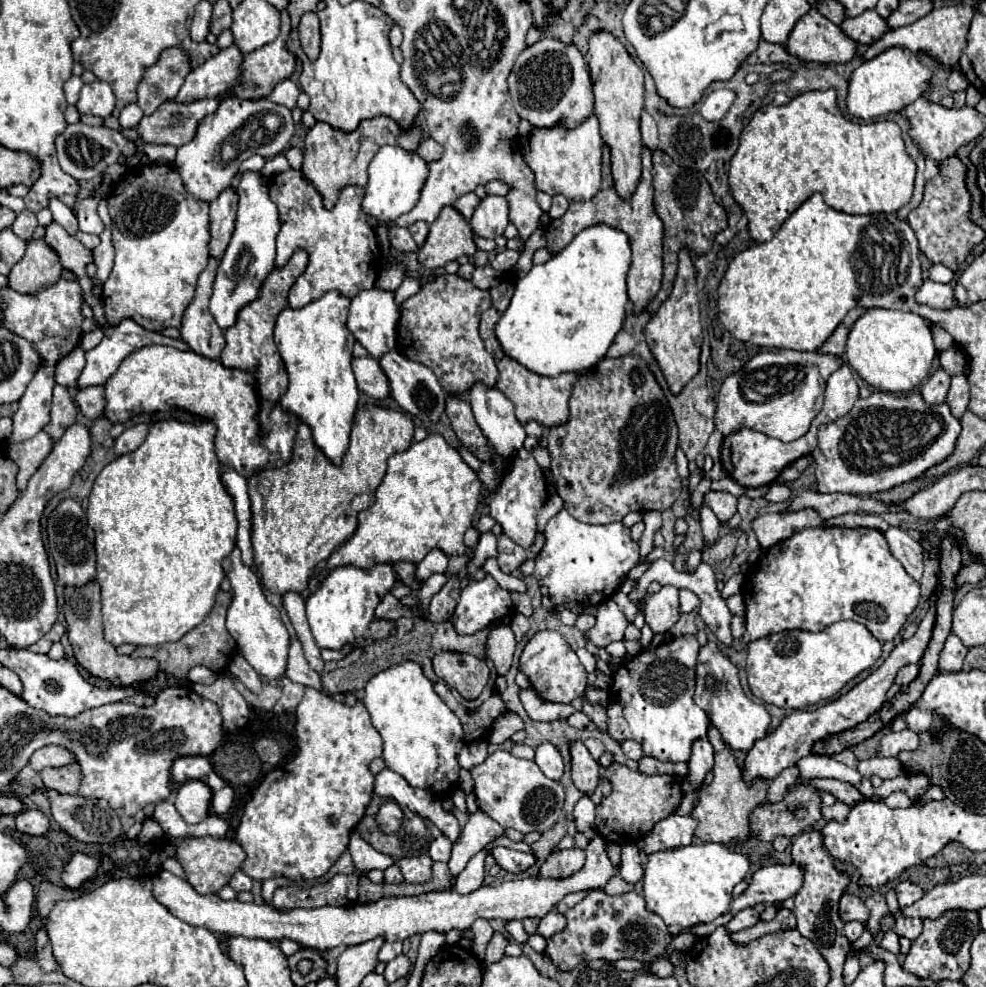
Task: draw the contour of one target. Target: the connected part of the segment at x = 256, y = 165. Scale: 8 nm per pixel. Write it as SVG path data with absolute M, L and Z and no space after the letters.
M251 156L251 158L247 158L245 162L241 162L241 166L239 166L239 174L237 174L237 176L241 176L241 174L247 172L247 170L259 172L259 170L263 168L263 164L265 164L265 160L263 160L261 156Z

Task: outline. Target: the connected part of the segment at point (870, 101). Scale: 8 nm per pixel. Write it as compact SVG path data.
M889 48L853 70L847 90L847 110L851 116L863 120L871 120L889 112L899 112L907 104L915 102L919 96L927 94L929 80L931 70L921 64L915 54L905 48Z

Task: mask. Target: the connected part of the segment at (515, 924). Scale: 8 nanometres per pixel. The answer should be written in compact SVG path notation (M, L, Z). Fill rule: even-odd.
M511 920L511 922L507 924L507 932L509 932L509 936L511 936L515 942L519 942L519 944L527 942L527 938L529 938L529 934L525 932L521 920Z

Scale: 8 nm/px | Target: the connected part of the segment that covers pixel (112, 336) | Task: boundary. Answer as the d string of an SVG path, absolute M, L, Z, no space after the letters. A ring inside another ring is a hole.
M131 318L121 320L117 326L107 326L107 328L103 328L103 334L105 334L105 338L103 338L95 348L91 348L91 350L85 352L87 364L85 364L83 372L81 372L81 376L77 378L77 386L79 386L79 388L87 388L87 386L103 386L105 380L107 380L109 376L115 374L115 370L119 368L119 364L123 362L123 358L129 356L129 354L131 354L133 350L137 350L137 348L151 346L151 344L175 346L175 348L179 348L179 350L185 350L185 348L187 348L187 344L185 344L183 340L173 340L173 338L167 338L167 336L163 336L163 334L159 334L159 332L145 330L145 328L139 326L137 322L133 322Z

